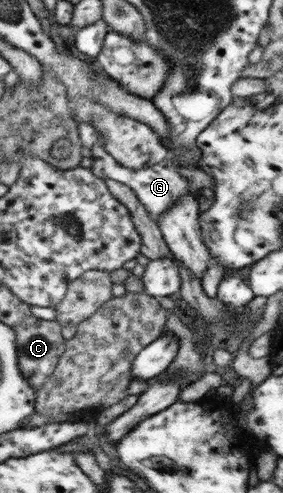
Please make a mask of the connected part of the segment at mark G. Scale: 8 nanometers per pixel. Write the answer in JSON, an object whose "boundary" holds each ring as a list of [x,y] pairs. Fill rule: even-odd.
{"boundary":[[[98,131],[97,142],[91,148],[92,157],[95,160],[91,167],[92,172],[101,179],[109,178],[116,182],[128,185],[138,197],[138,200],[145,206],[148,216],[158,224],[160,215],[175,205],[175,202],[182,196],[194,191],[194,187],[187,178],[180,176],[177,172],[177,165],[170,153],[167,153],[159,163],[144,167],[138,170],[121,165],[110,153],[103,147],[104,135]]]}

